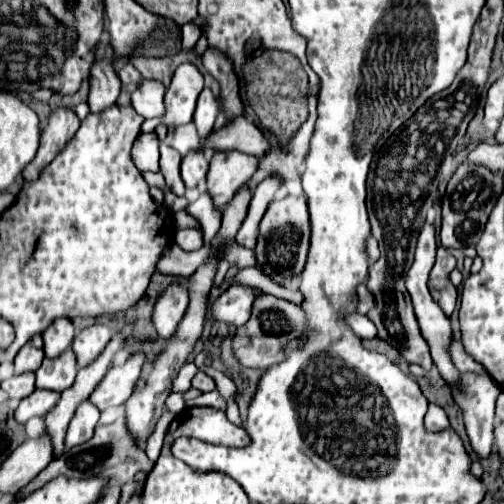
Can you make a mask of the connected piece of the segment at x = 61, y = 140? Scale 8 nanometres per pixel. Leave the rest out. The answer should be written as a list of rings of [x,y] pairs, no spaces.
[[[58,109],[50,115],[48,125],[42,129],[40,147],[36,153],[36,159],[22,171],[24,181],[36,181],[46,165],[52,163],[52,159],[66,149],[68,141],[74,137],[80,121],[74,111],[70,109]]]

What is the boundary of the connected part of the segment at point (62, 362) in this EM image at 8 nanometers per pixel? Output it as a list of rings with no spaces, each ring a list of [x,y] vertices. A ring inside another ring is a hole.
[[[68,349],[64,351],[64,355],[60,355],[60,359],[42,361],[40,369],[36,371],[36,387],[62,393],[64,389],[72,387],[76,373],[78,373],[76,357],[72,355],[72,349]]]

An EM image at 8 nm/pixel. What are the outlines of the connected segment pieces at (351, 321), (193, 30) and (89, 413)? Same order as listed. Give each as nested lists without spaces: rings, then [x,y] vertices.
[[[346,313],[342,317],[358,337],[363,340],[373,339],[377,336],[377,329],[374,323],[366,315],[358,313]]]
[[[184,23],[182,25],[182,47],[186,49],[186,51],[190,51],[194,45],[196,45],[196,41],[200,39],[200,29],[198,29],[198,25],[196,23]]]
[[[82,403],[76,409],[76,413],[68,425],[66,449],[72,449],[76,445],[90,441],[94,435],[94,427],[98,423],[98,417],[100,417],[100,411],[96,411],[96,407],[92,407],[92,403]]]

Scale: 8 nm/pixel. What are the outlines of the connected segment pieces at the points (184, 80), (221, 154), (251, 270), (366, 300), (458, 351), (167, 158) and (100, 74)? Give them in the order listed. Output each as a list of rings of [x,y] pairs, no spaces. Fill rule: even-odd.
[[[182,63],[174,77],[172,83],[166,91],[166,115],[161,118],[146,119],[142,123],[140,133],[150,133],[154,131],[156,125],[184,125],[192,121],[194,109],[196,109],[196,99],[204,87],[204,77],[202,73],[192,65],[192,63]]]
[[[216,151],[208,169],[208,193],[216,207],[224,207],[254,175],[258,157],[240,151]]]
[[[247,267],[238,269],[237,275],[231,282],[231,285],[248,285],[256,287],[265,293],[270,293],[275,297],[286,299],[297,306],[303,301],[302,294],[299,291],[292,291],[274,283],[272,279],[266,277],[257,267]]]
[[[360,285],[360,287],[358,287],[358,297],[360,297],[358,313],[368,313],[368,309],[372,309],[372,295],[370,295],[370,291],[366,289],[366,285]]]
[[[452,341],[452,345],[450,345],[450,355],[452,355],[454,365],[456,365],[462,373],[486,373],[486,369],[484,369],[478,361],[474,363],[474,359],[466,355],[466,349],[462,347],[460,341]]]
[[[160,145],[160,173],[166,179],[166,185],[172,193],[176,195],[184,195],[184,183],[180,179],[180,159],[182,155],[168,147],[168,145]]]
[[[100,43],[98,55],[100,55],[100,63],[92,67],[90,95],[88,95],[88,105],[92,113],[100,113],[108,107],[114,107],[120,95],[120,79],[112,69],[112,61],[114,61],[112,47],[108,43]]]

